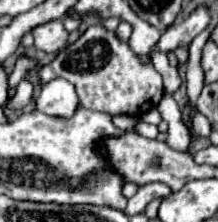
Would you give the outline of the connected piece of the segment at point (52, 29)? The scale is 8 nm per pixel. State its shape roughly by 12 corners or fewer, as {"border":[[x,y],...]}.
{"border":[[62,19],[32,31],[36,49],[58,53],[70,33]]}

